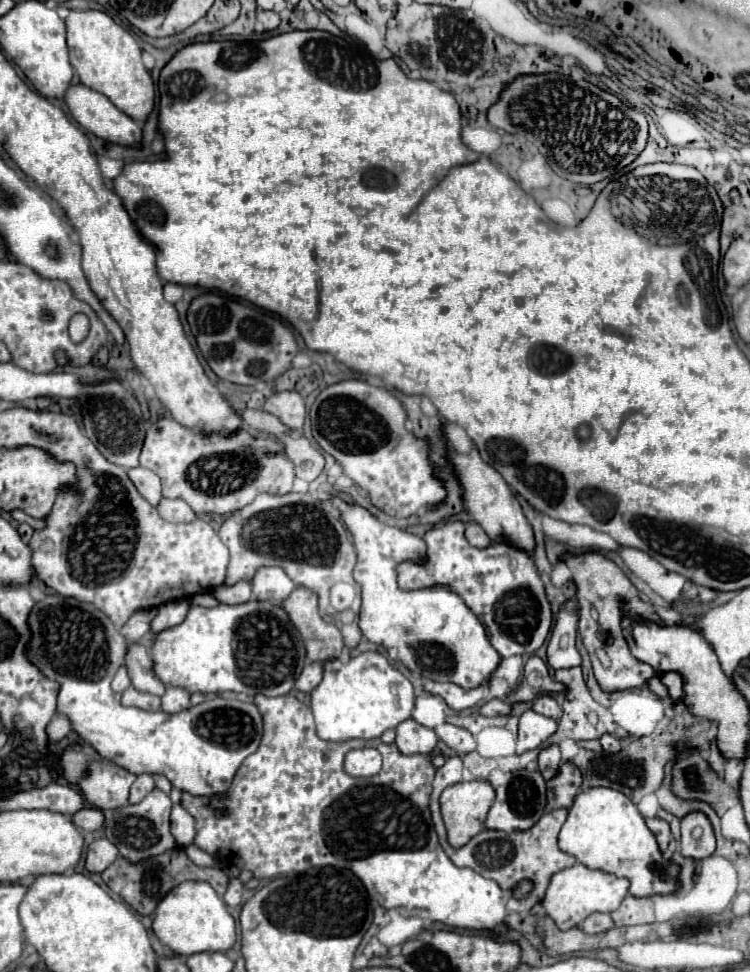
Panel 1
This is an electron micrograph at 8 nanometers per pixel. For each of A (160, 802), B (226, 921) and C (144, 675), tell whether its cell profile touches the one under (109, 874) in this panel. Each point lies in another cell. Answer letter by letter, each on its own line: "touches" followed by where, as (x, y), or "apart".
A: touches (148, 857)
B: touches (183, 882)
C: apart

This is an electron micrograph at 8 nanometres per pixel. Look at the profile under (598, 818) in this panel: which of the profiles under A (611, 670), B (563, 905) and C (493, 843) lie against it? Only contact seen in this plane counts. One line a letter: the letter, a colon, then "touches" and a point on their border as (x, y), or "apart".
A: apart
B: touches (607, 872)
C: touches (557, 840)

